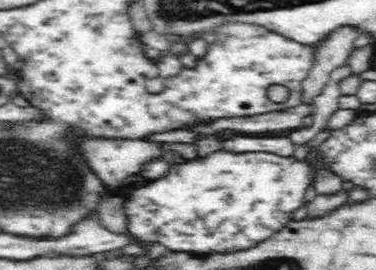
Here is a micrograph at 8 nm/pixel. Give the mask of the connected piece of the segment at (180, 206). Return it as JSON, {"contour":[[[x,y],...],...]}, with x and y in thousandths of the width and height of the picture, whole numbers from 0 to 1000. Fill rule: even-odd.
{"contour":[[[580,556],[559,578],[537,578],[537,585],[511,585],[511,593],[495,593],[484,607],[457,607],[447,622],[447,637],[436,652],[391,663],[380,685],[343,685],[340,711],[324,711],[324,778],[330,778],[330,800],[335,819],[335,863],[346,881],[356,881],[370,907],[399,904],[431,904],[441,919],[457,930],[473,933],[508,933],[508,937],[561,937],[590,926],[649,926],[681,896],[697,896],[707,889],[713,874],[723,874],[734,852],[745,852],[755,837],[755,822],[766,822],[771,807],[771,778],[787,778],[803,763],[803,726],[819,696],[830,667],[830,644],[824,644],[824,622],[809,607],[809,600],[793,600],[782,585],[755,585],[755,578],[734,578],[734,570],[718,570],[718,563],[606,563],[606,556]]]}

